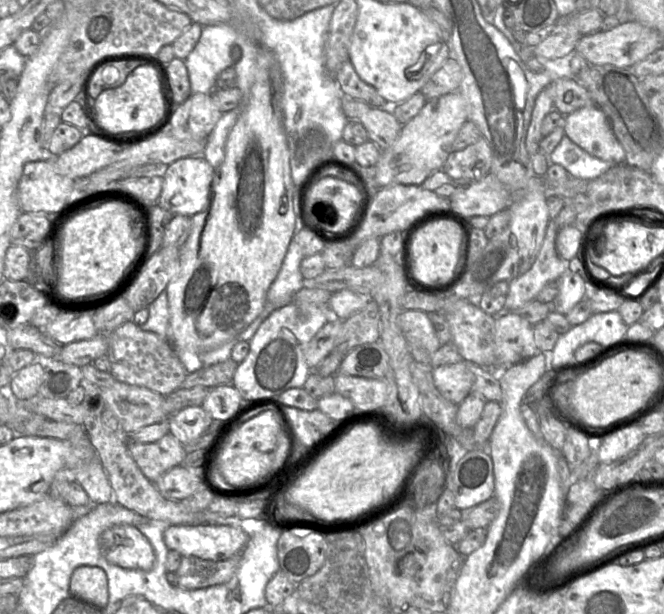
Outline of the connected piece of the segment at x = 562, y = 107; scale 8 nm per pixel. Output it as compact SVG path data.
M558 78L549 85L554 109L566 116L580 108L594 106L590 93L574 79Z

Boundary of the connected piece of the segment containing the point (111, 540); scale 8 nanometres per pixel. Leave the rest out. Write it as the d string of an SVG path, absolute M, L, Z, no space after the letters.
M113 525L98 538L102 556L110 563L124 568L149 571L155 563L154 549L140 530L132 525Z

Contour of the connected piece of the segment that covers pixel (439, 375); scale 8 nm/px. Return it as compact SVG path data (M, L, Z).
M465 360L433 368L433 380L439 392L457 405L473 390L473 375Z

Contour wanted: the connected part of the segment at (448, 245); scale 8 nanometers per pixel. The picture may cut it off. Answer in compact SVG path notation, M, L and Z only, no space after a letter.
M437 220L418 230L411 245L412 267L415 277L423 283L445 282L453 277L458 264L463 233L459 225L450 220Z

